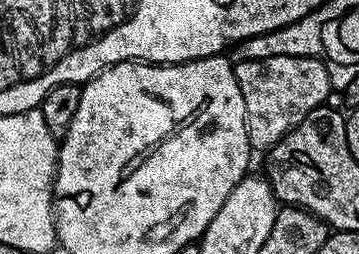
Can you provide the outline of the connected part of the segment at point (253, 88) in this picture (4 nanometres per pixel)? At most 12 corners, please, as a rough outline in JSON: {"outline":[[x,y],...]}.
{"outline":[[315,57],[235,61],[252,150],[333,93]]}

